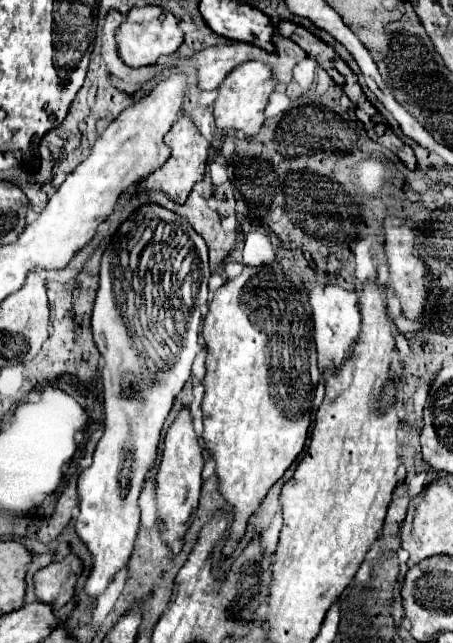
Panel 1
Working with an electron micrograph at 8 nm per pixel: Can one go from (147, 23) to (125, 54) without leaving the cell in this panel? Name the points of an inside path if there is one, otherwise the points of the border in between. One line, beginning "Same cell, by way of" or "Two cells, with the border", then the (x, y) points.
Same cell, by way of (142, 45)

